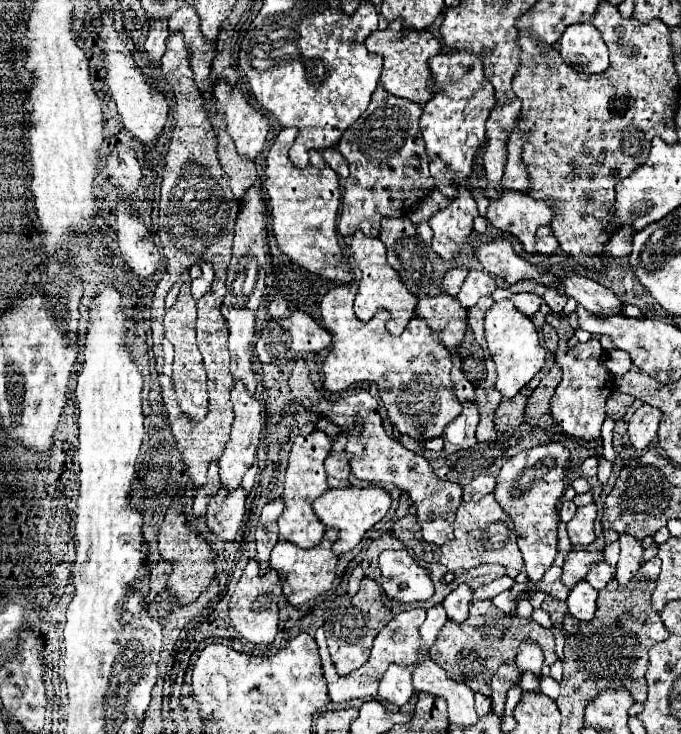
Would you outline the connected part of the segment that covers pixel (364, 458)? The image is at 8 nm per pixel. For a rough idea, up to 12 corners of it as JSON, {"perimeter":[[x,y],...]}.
{"perimeter":[[395,439],[351,453],[361,481],[393,483],[417,509],[425,541],[453,539],[457,483]]}

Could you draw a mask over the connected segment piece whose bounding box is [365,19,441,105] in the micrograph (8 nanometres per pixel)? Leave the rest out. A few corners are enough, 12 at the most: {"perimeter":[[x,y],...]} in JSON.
{"perimeter":[[395,19],[365,43],[385,59],[381,85],[425,105],[433,97],[427,61],[441,51],[429,31]]}

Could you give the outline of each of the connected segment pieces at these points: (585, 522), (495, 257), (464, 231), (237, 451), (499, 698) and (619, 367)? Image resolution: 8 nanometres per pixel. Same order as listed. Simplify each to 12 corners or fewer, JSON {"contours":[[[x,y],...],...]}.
{"contours":[[[597,505],[579,507],[567,523],[575,547],[595,541]],[[505,239],[481,243],[473,253],[485,271],[507,283],[533,279],[557,287],[549,271],[541,275],[515,255]],[[467,189],[429,219],[443,259],[469,241],[475,199]],[[235,381],[235,421],[219,477],[237,487],[255,459],[261,403]],[[501,665],[491,679],[493,713],[505,711],[507,691],[519,683],[521,669]],[[611,351],[607,369],[621,379],[631,369],[625,351]]]}

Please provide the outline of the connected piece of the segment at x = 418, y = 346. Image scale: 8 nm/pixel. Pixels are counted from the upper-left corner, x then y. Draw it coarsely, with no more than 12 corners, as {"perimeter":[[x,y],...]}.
{"perimeter":[[356,284],[321,303],[335,393],[371,381],[417,441],[461,415],[451,353],[421,317],[399,337],[367,323]]}

